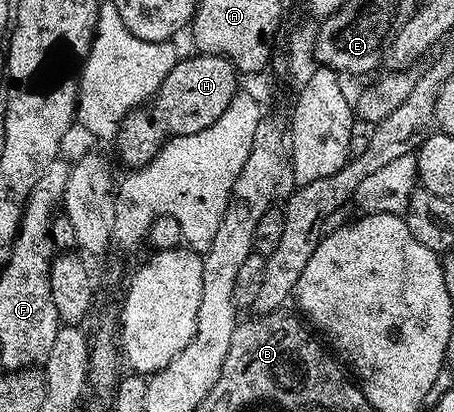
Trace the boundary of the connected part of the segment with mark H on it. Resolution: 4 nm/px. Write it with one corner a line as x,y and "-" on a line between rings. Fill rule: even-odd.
198,53
194,57
186,57
174,66
167,68
162,74
162,82
158,92
149,102
129,113
118,128
116,144
118,157
131,170
141,169
162,150
162,146
171,137
181,137
199,133
224,111
228,111
228,103
240,91
240,74
238,69
227,57
217,57
211,53

